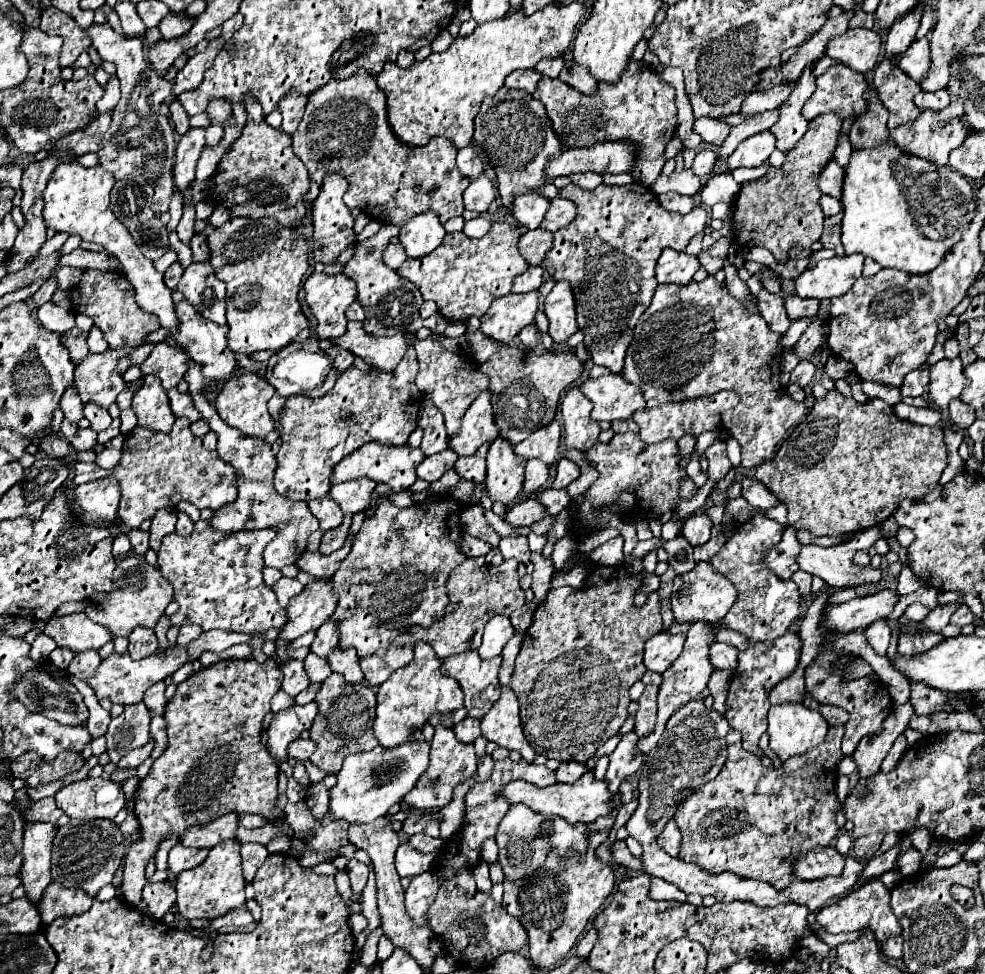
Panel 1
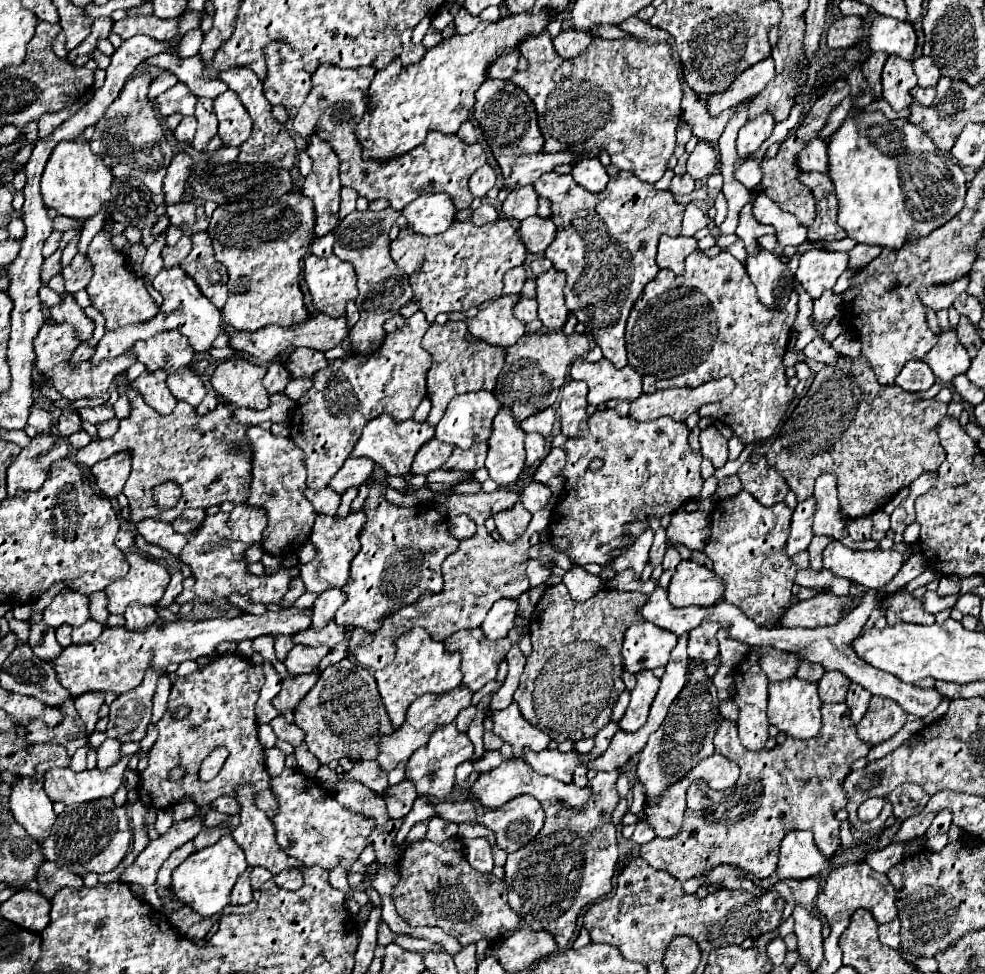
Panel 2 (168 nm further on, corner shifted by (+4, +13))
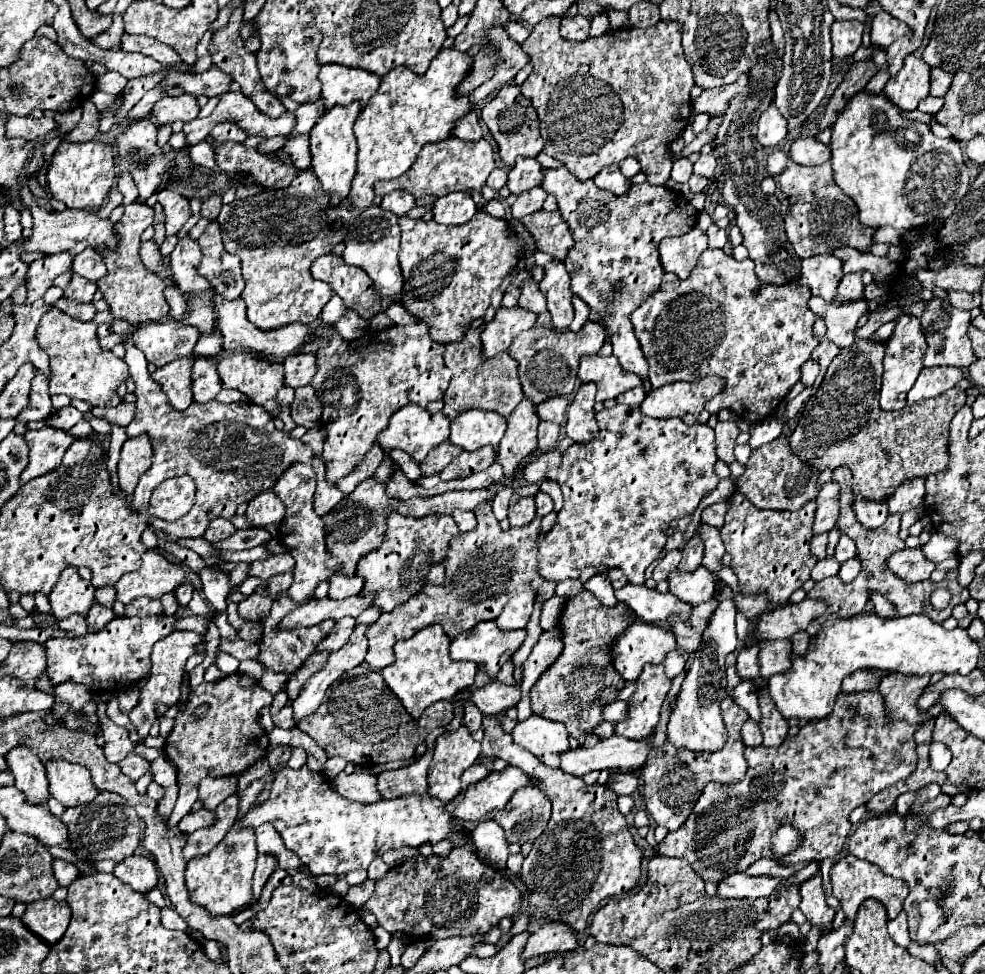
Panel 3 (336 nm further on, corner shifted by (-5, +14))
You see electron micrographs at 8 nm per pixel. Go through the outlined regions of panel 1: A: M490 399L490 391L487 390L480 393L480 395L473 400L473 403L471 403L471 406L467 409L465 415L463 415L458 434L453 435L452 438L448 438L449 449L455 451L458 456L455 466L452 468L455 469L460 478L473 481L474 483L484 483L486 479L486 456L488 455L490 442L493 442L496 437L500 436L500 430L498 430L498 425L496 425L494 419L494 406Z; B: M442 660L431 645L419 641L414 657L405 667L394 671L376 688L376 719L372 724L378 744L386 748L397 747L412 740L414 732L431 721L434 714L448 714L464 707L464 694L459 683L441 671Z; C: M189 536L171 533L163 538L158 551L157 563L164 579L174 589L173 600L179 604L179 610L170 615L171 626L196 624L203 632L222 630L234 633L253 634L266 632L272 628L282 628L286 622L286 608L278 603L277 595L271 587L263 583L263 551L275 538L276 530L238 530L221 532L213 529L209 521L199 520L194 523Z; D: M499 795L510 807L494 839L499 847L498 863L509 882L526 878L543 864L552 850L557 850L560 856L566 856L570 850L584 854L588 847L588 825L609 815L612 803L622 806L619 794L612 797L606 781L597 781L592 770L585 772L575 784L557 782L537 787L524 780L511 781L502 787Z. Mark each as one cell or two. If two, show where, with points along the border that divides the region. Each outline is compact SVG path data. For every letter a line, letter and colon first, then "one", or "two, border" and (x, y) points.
A: two, border (489, 443), (485, 442), (472, 454), (458, 456)
B: one
C: one
D: two, border (510, 806), (520, 802), (542, 814), (557, 815), (570, 823), (582, 822), (587, 826)

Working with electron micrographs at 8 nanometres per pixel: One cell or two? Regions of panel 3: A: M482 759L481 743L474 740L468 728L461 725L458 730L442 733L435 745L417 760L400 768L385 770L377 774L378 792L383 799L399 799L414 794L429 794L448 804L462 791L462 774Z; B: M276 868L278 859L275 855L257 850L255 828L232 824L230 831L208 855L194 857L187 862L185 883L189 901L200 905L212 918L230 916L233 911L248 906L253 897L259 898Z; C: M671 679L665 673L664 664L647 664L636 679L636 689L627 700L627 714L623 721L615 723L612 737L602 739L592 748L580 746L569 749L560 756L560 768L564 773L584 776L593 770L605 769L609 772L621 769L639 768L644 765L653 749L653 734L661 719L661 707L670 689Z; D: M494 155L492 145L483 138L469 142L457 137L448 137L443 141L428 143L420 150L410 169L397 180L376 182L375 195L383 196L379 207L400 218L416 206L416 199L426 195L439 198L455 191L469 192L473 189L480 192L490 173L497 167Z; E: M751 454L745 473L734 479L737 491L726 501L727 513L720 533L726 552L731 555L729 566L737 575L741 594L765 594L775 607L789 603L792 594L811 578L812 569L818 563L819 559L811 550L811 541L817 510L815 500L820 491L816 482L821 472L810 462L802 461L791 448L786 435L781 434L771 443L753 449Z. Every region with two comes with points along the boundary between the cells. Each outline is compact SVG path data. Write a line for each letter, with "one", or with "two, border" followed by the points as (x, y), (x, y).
A: two, border (435, 745), (426, 771), (428, 793)
B: two, border (259, 853), (256, 856), (252, 873), (251, 888), (253, 896)
C: two, border (615, 735), (638, 740), (651, 737)
D: two, border (382, 195), (391, 190), (400, 189), (416, 198)
E: two, border (736, 492), (739, 492), (751, 504), (760, 509), (795, 510), (810, 500), (814, 501)

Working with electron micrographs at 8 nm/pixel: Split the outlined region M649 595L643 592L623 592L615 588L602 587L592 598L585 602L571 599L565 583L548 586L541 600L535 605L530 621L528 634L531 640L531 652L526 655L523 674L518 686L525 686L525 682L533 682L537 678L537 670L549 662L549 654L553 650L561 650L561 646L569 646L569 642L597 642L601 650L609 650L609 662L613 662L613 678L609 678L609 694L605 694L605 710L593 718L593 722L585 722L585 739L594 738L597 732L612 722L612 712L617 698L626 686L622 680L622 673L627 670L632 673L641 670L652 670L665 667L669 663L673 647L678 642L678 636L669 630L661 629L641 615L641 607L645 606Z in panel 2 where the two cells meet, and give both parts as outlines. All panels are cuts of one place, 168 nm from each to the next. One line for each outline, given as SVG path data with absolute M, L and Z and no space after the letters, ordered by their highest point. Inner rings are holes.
M565 583L548 586L541 600L535 605L528 622L531 652L526 655L524 671L518 686L525 686L525 682L533 682L533 678L537 678L537 670L541 670L545 662L549 662L549 654L553 654L553 650L561 650L561 646L569 646L569 642L597 642L601 650L609 650L609 662L613 662L613 678L609 678L609 686L605 686L605 690L609 690L609 694L605 694L605 710L601 710L601 714L597 714L593 722L585 722L585 730L581 730L581 734L585 734L585 739L594 738L597 732L612 722L615 702L626 689L622 680L622 642L628 628L645 621L641 615L641 607L645 606L647 600L649 595L643 592L623 592L604 586L592 598L585 602L577 602L571 599Z
M649 621L631 626L625 632L622 642L624 670L637 673L665 667L677 642L677 634L661 629Z

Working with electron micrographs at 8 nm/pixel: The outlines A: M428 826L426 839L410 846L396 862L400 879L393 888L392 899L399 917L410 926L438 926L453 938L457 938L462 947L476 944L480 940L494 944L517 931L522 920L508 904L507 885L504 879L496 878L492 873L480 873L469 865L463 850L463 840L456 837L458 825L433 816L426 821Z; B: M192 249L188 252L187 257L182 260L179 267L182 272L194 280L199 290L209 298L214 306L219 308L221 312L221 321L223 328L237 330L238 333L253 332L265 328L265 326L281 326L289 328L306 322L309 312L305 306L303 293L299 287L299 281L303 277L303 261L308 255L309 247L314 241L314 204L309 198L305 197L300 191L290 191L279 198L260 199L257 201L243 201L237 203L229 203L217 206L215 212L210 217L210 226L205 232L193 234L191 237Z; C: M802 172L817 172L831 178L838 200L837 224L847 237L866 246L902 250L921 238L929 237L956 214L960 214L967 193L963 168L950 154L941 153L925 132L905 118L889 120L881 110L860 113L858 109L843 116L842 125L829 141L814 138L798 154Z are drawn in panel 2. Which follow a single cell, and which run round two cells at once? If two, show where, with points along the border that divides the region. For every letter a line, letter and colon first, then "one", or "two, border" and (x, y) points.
A: two, border (455, 837), (453, 836), (439, 842), (425, 839)
B: two, border (206, 230), (210, 237), (213, 256), (226, 269), (227, 296), (220, 311)
C: two, border (828, 141), (828, 158), (828, 174)

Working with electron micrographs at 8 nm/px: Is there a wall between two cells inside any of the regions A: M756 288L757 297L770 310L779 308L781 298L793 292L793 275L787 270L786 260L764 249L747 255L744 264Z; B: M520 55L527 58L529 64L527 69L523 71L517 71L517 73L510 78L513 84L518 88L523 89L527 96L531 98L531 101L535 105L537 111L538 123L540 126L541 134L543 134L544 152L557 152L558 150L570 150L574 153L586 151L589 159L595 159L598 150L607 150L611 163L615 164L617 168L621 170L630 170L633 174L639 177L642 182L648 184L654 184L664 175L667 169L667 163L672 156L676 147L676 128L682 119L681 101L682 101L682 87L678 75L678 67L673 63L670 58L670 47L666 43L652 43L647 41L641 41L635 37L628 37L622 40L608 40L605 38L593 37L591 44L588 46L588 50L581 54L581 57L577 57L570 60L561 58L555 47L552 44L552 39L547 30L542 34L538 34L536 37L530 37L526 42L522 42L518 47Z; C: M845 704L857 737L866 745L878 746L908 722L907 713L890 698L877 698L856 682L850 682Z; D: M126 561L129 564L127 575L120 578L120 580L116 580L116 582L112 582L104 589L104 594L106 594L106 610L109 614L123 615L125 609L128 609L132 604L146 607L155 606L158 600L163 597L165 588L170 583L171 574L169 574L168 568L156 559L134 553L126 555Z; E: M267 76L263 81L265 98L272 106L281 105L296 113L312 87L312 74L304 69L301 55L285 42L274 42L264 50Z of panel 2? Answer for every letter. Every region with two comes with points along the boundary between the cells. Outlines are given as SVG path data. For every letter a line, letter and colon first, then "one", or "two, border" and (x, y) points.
A: one
B: one
C: two, border (872, 695), (864, 711), (856, 727)
D: one
E: one

